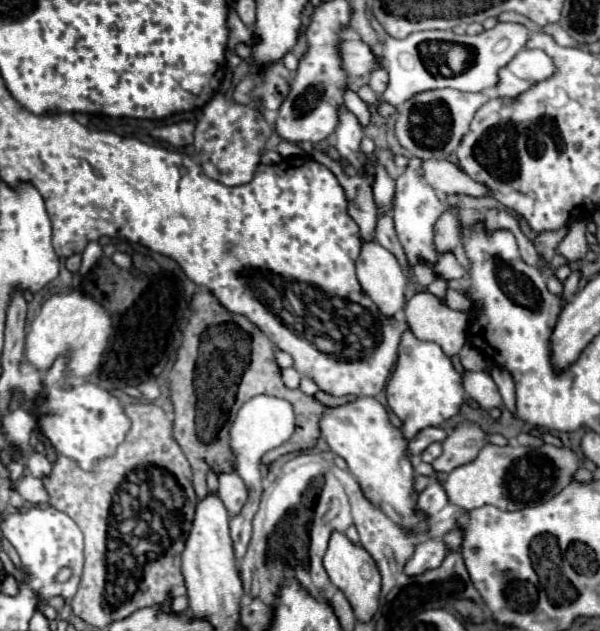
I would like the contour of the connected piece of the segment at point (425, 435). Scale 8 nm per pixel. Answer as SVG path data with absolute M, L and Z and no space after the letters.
M426 427L426 429L422 429L412 441L408 441L408 445L410 445L410 457L420 457L430 443L442 441L444 437L446 437L444 429L438 429L438 427Z

